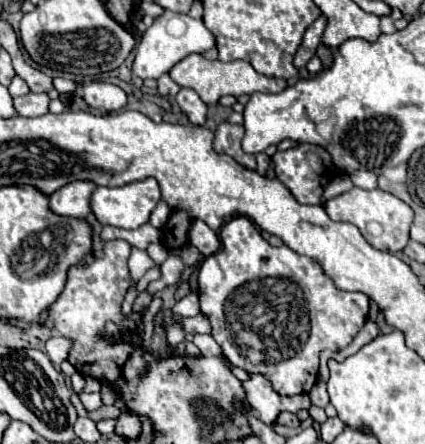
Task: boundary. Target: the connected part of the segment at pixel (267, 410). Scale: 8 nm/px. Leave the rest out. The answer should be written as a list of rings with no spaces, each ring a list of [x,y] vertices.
[[[250,375],[250,379],[244,381],[242,385],[246,389],[248,403],[268,425],[272,425],[282,411],[296,413],[298,409],[310,409],[310,397],[306,393],[282,397],[272,389],[272,383],[266,377]]]

